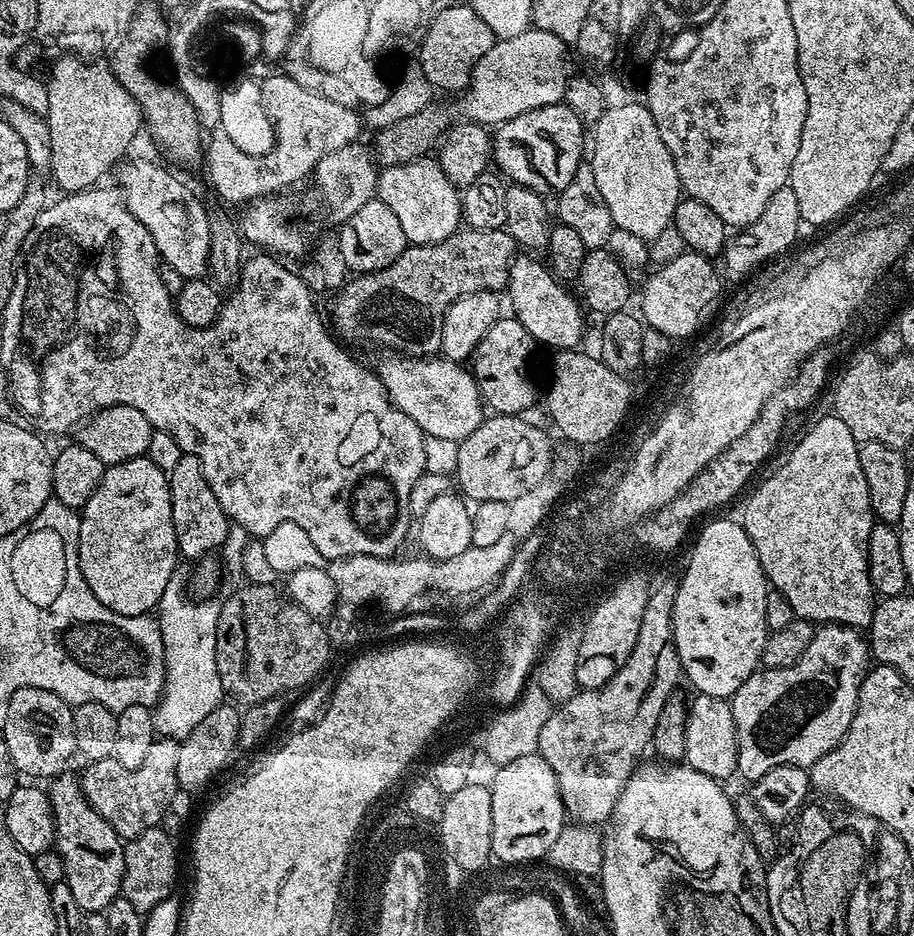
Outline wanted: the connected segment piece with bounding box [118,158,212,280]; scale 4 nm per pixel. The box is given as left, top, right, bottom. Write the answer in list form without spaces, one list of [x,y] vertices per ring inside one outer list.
[[[125,159],[119,165],[120,184],[118,191],[124,197],[130,214],[150,230],[160,259],[170,265],[185,280],[199,280],[207,271],[212,231],[209,228],[210,214],[204,204],[171,172],[152,160]]]

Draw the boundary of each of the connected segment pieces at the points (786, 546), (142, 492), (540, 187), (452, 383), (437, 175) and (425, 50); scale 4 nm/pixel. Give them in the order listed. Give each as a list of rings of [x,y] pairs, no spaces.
[[[835,414],[824,416],[800,441],[788,452],[792,460],[782,460],[773,476],[768,476],[756,489],[752,492],[752,497],[744,504],[744,516],[742,515],[742,523],[746,534],[750,538],[750,542],[754,546],[754,550],[758,554],[758,562],[764,571],[764,577],[768,579],[769,585],[775,591],[782,594],[782,598],[786,598],[786,602],[790,602],[790,606],[794,610],[797,618],[802,620],[810,620],[817,625],[826,624],[845,624],[848,628],[857,630],[867,629],[872,615],[876,609],[878,600],[872,590],[870,582],[870,574],[868,573],[868,539],[870,538],[870,530],[874,523],[872,515],[872,503],[870,502],[870,494],[866,486],[866,474],[862,474],[862,462],[860,461],[860,444],[854,438],[854,434],[850,434],[850,426],[846,426],[846,422],[842,422]]]
[[[147,455],[105,467],[102,482],[98,482],[98,490],[90,494],[90,502],[84,504],[79,518],[80,569],[94,598],[98,598],[102,606],[114,610],[114,614],[142,616],[151,613],[162,598],[170,576],[178,568],[178,549],[166,473],[158,470],[158,466],[154,466]]]
[[[565,102],[542,106],[538,110],[518,114],[518,118],[510,118],[495,129],[494,135],[491,137],[491,159],[494,164],[497,164],[495,167],[511,183],[521,184],[541,194],[549,194],[548,192],[558,194],[566,186],[570,186],[570,178],[574,178],[578,166],[585,159],[584,129],[586,129],[586,124]]]
[[[384,354],[374,365],[374,371],[388,392],[392,405],[414,421],[425,437],[459,442],[477,430],[486,416],[476,379],[463,363],[443,358]]]
[[[432,158],[395,164],[379,173],[376,196],[390,206],[409,245],[433,244],[450,238],[461,227],[460,192]]]
[[[457,2],[451,8],[433,15],[427,32],[423,33],[424,45],[420,48],[419,63],[423,64],[430,82],[437,89],[459,93],[472,80],[472,71],[480,59],[492,49],[494,37],[490,26],[478,18],[467,3]]]

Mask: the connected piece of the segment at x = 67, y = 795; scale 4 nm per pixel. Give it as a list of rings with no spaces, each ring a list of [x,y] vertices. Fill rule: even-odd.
[[[68,775],[55,777],[51,781],[52,788],[47,789],[56,827],[54,851],[64,863],[63,883],[70,886],[74,902],[78,902],[78,906],[87,912],[103,913],[104,908],[121,895],[125,841],[112,829],[110,822],[106,822],[106,818],[102,818],[102,814],[98,814],[90,802],[86,802],[79,779],[75,775]]]

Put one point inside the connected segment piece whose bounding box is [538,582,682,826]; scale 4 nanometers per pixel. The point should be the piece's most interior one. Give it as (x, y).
(593, 741)

